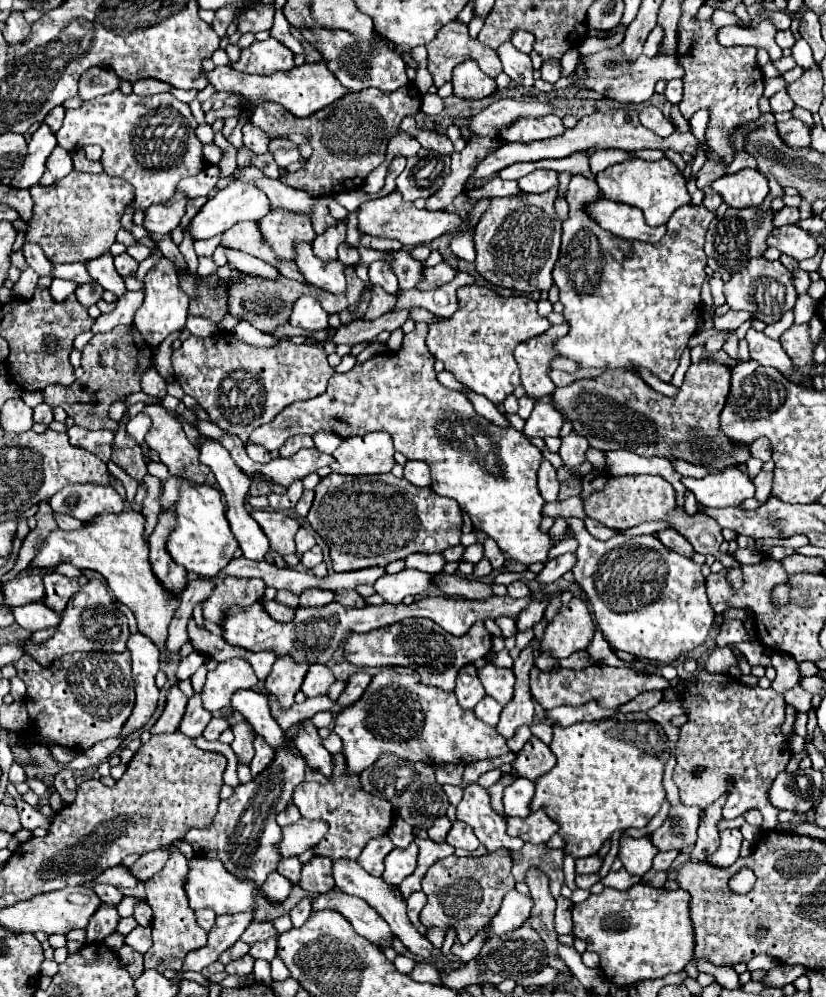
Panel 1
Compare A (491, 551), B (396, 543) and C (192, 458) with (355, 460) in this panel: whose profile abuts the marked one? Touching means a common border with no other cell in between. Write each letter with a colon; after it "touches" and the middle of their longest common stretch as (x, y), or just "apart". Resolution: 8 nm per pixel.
A: apart
B: touches (359, 474)
C: apart

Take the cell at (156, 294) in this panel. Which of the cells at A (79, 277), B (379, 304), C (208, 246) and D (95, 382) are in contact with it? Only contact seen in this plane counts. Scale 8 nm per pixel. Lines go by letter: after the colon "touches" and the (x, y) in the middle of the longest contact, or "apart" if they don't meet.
A: apart
B: apart
C: apart
D: touches (143, 337)

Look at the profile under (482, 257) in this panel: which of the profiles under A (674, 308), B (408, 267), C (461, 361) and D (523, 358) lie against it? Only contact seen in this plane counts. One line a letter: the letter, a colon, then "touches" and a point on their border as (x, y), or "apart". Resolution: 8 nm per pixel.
A: touches (558, 253)
B: apart
C: touches (522, 293)
D: apart

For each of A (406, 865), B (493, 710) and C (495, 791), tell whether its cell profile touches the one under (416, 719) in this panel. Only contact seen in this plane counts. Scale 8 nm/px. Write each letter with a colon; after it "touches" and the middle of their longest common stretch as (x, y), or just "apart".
A: apart
B: touches (481, 720)
C: apart

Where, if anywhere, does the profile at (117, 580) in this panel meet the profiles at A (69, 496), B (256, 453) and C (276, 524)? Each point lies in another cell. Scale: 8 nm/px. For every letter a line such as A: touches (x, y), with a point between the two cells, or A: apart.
A: touches (106, 513)
B: apart
C: apart

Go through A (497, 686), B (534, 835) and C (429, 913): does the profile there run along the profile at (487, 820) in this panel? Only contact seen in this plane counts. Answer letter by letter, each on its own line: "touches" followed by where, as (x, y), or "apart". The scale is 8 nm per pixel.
A: apart
B: touches (512, 835)
C: touches (500, 849)

